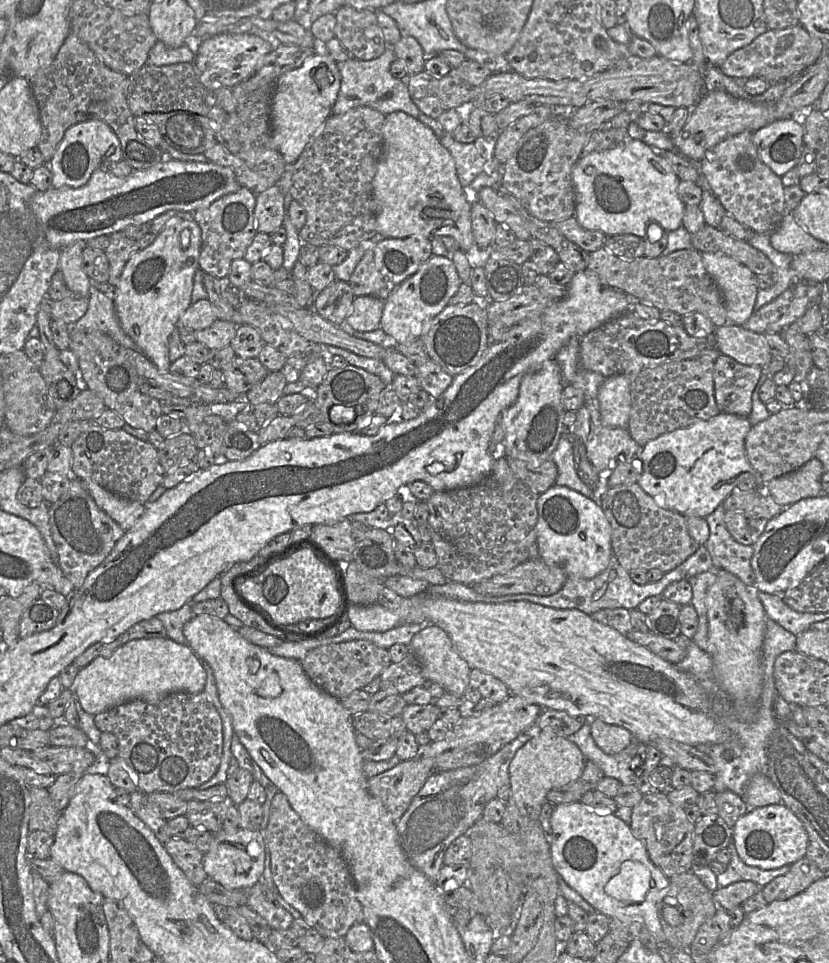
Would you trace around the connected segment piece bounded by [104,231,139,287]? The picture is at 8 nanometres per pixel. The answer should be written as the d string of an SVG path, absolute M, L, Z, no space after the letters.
M122 231L109 235L109 246L104 250L109 261L108 283L117 286L131 255L139 250L138 240L127 237Z

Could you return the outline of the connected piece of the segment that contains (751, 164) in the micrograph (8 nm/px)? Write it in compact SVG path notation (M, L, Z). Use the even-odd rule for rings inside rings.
M745 131L719 142L709 149L700 161L701 173L707 179L711 192L719 199L728 214L731 214L740 223L745 224L759 234L772 233L786 215L784 188L781 177L776 175L760 159L753 141L754 132Z

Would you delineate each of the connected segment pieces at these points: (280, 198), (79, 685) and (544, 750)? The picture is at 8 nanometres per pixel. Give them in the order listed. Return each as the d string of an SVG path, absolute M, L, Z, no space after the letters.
M275 185L261 194L255 194L255 196L255 228L258 232L270 235L283 226L285 217L284 195Z
M142 638L130 640L119 646L111 656L99 656L80 669L73 686L69 689L88 714L95 716L108 709L132 700L157 704L165 696L176 692L200 693L204 691L207 674L201 659L188 644L179 644L170 638Z
M542 730L517 750L510 763L509 787L513 802L519 807L525 807L530 819L539 820L547 793L579 779L585 763L585 756L574 742L553 731Z

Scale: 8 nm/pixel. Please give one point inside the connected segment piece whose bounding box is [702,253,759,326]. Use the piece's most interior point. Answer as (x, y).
(738, 284)

